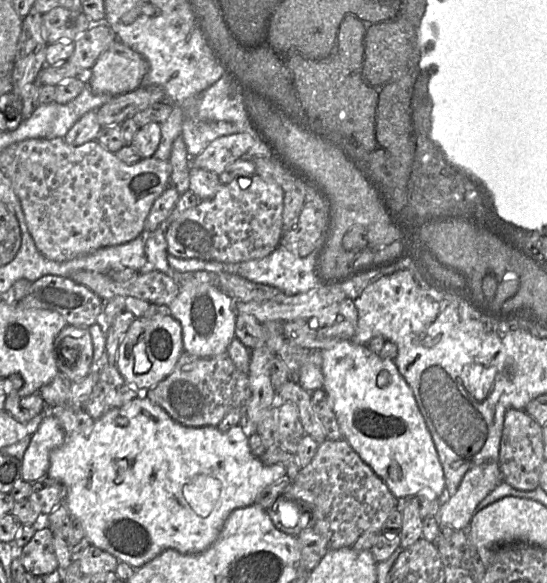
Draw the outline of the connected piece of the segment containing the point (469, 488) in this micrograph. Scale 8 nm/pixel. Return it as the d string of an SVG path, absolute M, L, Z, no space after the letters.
M485 462L471 468L464 475L456 493L440 506L435 519L452 530L469 526L478 504L502 481L498 462Z

